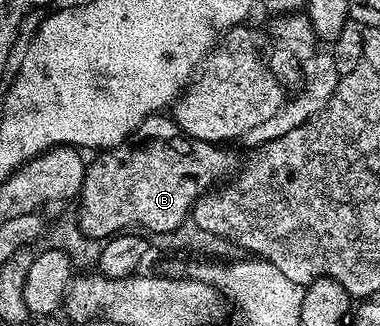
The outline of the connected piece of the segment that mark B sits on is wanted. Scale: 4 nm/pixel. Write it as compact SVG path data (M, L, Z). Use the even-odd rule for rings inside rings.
M177 136L158 137L143 145L127 143L99 152L95 156L98 158L87 164L82 192L76 198L78 228L89 237L101 239L135 227L150 235L174 231L191 216L199 197L235 176L240 160L230 150L233 148Z

